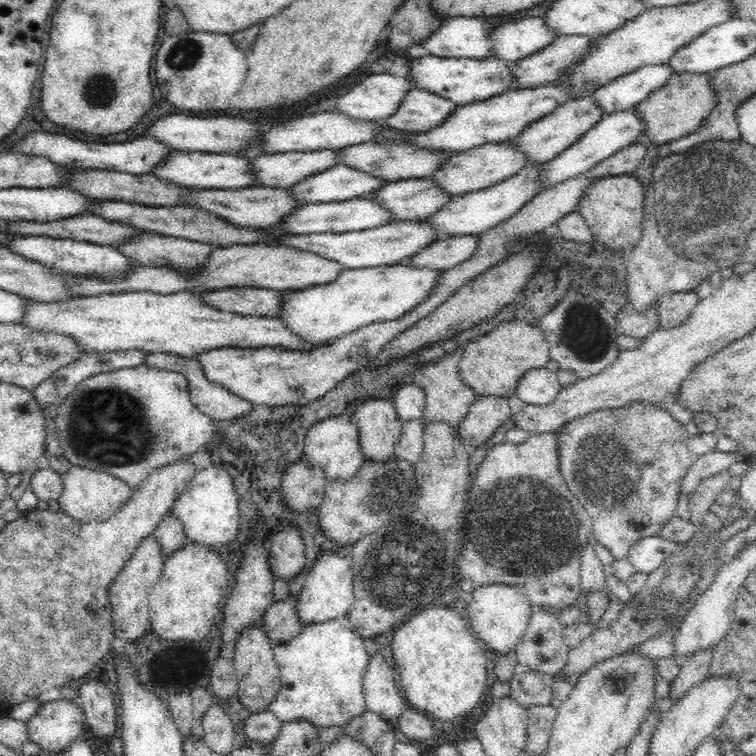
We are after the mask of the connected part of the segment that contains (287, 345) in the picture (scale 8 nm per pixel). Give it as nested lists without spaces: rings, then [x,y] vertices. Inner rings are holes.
[[[149,290],[138,292],[116,291],[115,293],[76,297],[68,302],[43,303],[33,301],[32,304],[27,306],[25,317],[21,323],[36,330],[53,330],[60,334],[69,334],[77,342],[80,342],[80,345],[84,345],[88,353],[115,353],[140,349],[148,351],[148,353],[176,354],[186,358],[222,348],[252,348],[258,350],[258,348],[268,347],[282,348],[293,352],[312,352],[316,348],[330,346],[331,342],[337,339],[330,338],[330,340],[320,340],[320,342],[308,342],[300,338],[293,330],[290,330],[286,326],[286,322],[279,317],[226,312],[206,304],[200,294],[188,290],[180,290],[180,292],[172,292],[172,294],[160,294]]]

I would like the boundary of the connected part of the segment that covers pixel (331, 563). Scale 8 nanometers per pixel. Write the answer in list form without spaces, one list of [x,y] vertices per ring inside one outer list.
[[[338,552],[320,555],[306,574],[303,588],[295,600],[296,614],[304,627],[322,624],[332,619],[343,621],[355,603],[349,557],[342,557]]]

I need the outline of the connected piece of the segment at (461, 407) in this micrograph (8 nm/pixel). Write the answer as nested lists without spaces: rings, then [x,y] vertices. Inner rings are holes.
[[[454,352],[447,356],[446,360],[417,368],[413,374],[413,384],[422,387],[424,397],[426,397],[422,418],[419,419],[422,428],[425,429],[428,423],[440,421],[450,425],[452,429],[458,430],[460,422],[466,418],[470,407],[477,401],[476,393],[464,385],[462,379],[458,377],[461,354],[461,352]]]

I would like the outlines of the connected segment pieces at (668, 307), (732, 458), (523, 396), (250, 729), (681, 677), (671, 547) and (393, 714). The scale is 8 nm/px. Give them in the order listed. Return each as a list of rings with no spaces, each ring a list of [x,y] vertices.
[[[694,291],[678,292],[662,298],[657,306],[659,324],[664,329],[673,329],[683,325],[700,298]]]
[[[716,450],[709,452],[702,456],[694,456],[690,468],[686,471],[686,474],[682,476],[682,482],[680,482],[680,496],[688,496],[695,493],[698,489],[698,485],[702,479],[709,476],[718,474],[739,461],[741,456],[739,453],[724,453]]]
[[[544,367],[525,372],[519,380],[515,396],[525,403],[546,406],[554,402],[560,389],[556,371]]]
[[[264,711],[260,714],[251,714],[243,724],[243,733],[248,737],[249,742],[254,744],[270,744],[280,734],[284,723],[271,711]]]
[[[702,649],[695,652],[681,664],[681,669],[677,677],[671,682],[670,698],[672,698],[674,704],[678,700],[686,698],[688,690],[692,690],[693,686],[707,679],[712,652],[713,649]]]
[[[659,534],[637,540],[628,551],[627,559],[639,573],[652,572],[664,562],[668,554],[676,550],[678,544],[664,539]]]
[[[374,653],[363,674],[363,694],[367,711],[374,712],[386,722],[398,722],[407,709],[392,679],[393,666],[382,654]]]

